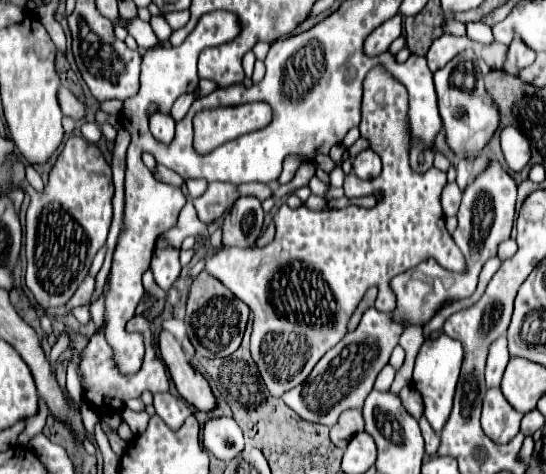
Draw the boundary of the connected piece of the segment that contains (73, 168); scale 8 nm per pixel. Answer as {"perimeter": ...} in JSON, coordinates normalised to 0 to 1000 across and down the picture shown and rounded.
{"perimeter":[[[150,289],[117,302],[77,407],[59,403],[48,449],[48,601],[81,648],[117,643],[161,580],[172,538],[190,521],[205,470],[205,361],[183,314]]]}

